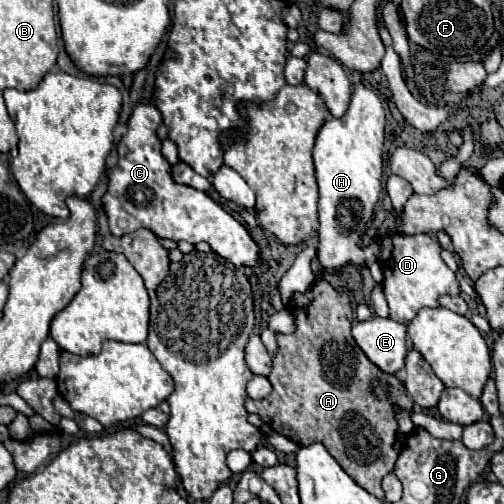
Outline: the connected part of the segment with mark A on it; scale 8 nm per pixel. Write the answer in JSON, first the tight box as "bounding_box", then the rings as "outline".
{"bounding_box":[246,279,412,499],"outline":[[[322,279],[316,281],[304,295],[294,295],[290,311],[296,317],[296,331],[292,335],[276,333],[278,353],[272,359],[272,373],[268,377],[272,383],[272,393],[262,401],[248,399],[246,411],[260,415],[260,419],[268,423],[276,433],[282,433],[298,445],[308,445],[320,439],[320,443],[324,443],[328,451],[340,459],[340,467],[344,467],[344,471],[348,471],[348,475],[352,475],[360,487],[378,499],[384,499],[380,481],[394,471],[394,463],[398,459],[398,453],[394,449],[398,431],[394,409],[406,407],[406,411],[412,413],[412,399],[396,375],[384,373],[374,363],[370,363],[370,359],[354,343],[350,335],[352,323],[348,319],[348,315],[352,315],[352,307],[346,293],[336,291],[328,281]]]}

